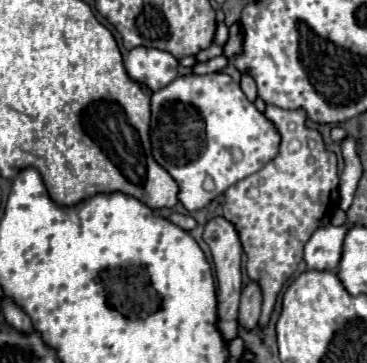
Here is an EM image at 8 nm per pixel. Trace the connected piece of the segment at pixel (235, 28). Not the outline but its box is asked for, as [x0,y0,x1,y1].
[224,24,242,56]

